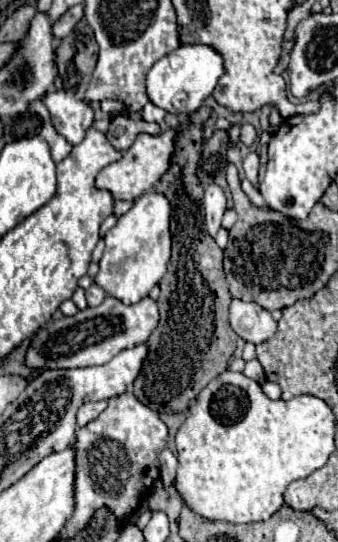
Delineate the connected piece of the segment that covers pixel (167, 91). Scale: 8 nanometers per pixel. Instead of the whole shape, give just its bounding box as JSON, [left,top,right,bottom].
[147,45,223,115]

